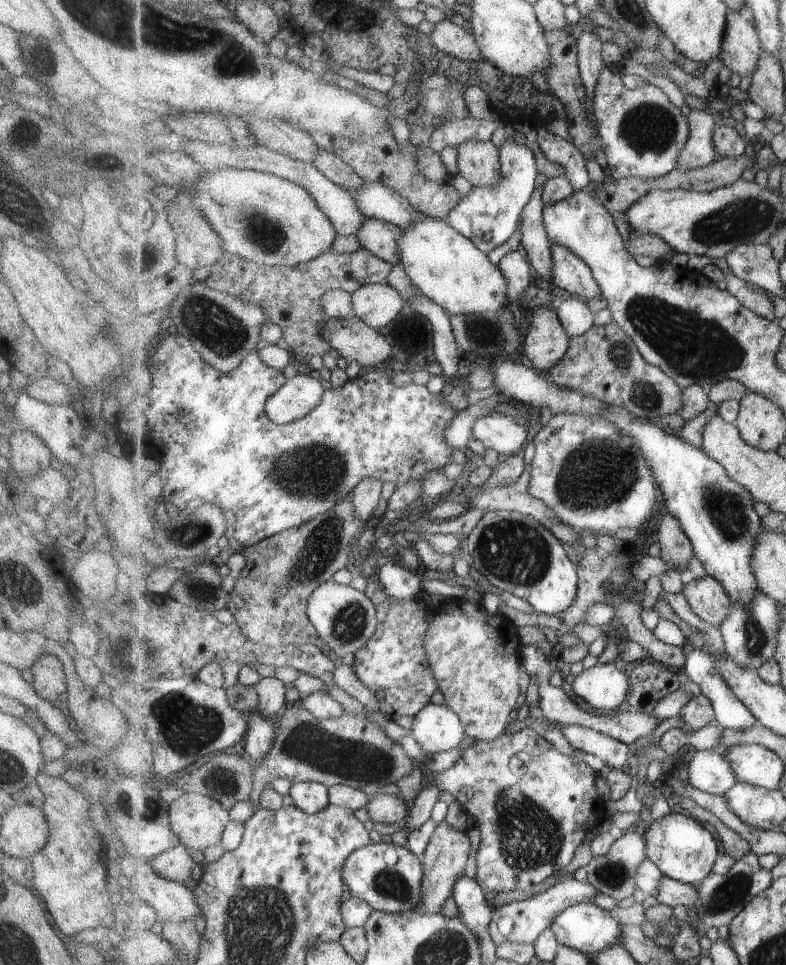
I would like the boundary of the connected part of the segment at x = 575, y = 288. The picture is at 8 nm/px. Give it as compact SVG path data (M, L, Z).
M553 243L553 258L554 258L554 278L552 282L559 288L567 290L573 297L581 297L585 301L597 298L602 294L602 288L599 286L598 280L594 277L594 272L591 267L570 249L555 245Z

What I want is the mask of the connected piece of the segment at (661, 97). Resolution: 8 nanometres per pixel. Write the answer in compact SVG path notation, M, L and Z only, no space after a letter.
M607 65L601 72L594 96L594 114L596 127L600 134L606 155L610 176L615 181L629 177L642 179L661 179L666 174L678 168L679 151L686 144L690 135L690 121L669 96L653 84L645 83L636 89L629 89L623 84L622 74L615 67Z

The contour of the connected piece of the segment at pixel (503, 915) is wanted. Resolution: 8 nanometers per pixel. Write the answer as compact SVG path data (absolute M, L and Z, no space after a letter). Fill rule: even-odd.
M569 876L530 899L521 902L512 902L495 910L490 924L491 936L497 945L505 941L534 944L538 936L544 930L550 928L551 921L557 913L560 913L571 905L581 903L596 904L596 898L599 894L600 890L589 880L583 882Z

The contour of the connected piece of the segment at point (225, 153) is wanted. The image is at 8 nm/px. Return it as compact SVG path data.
M189 141L184 146L184 151L211 173L215 170L228 168L255 169L256 171L283 177L285 180L290 180L306 188L311 193L311 196L314 197L319 208L330 217L338 234L355 236L366 221L367 217L360 211L356 198L349 189L331 182L314 164L310 165L296 161L286 154L273 150L270 145L257 144L245 149L233 149L229 145L212 145L203 141Z

